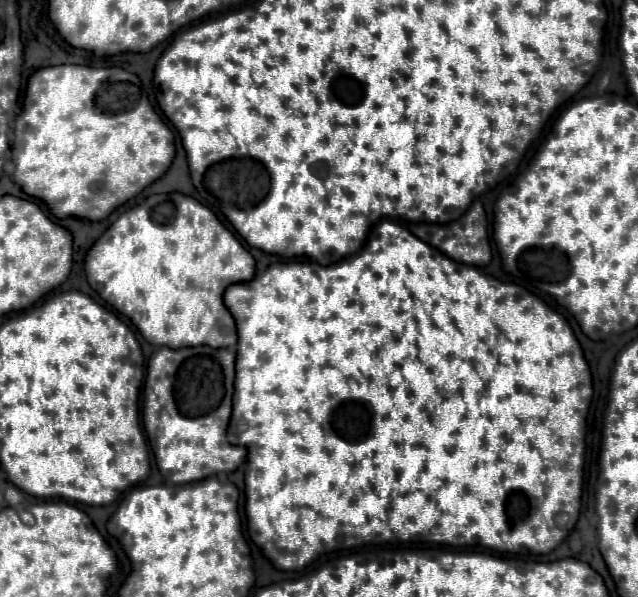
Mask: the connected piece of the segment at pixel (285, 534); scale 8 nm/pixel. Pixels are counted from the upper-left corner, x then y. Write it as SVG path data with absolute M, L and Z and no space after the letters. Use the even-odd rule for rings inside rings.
M383 220L377 226L375 238L371 238L357 254L343 258L339 264L321 266L317 262L297 262L297 260L279 262L279 264L271 266L271 270L255 276L249 282L231 284L225 290L223 300L225 300L225 306L229 308L231 316L235 318L237 336L239 336L239 352L237 352L237 364L235 364L233 414L231 414L231 422L229 422L229 428L227 428L227 438L229 438L229 442L233 446L247 448L247 472L245 472L245 498L247 500L245 500L245 512L247 512L247 522L249 522L249 536L261 548L261 552L273 562L275 568L279 568L279 570L301 570L309 562L317 560L323 554L329 554L335 548L357 548L357 546L361 546L365 542L371 542L371 540L409 542L409 540L421 536L425 540L431 540L431 542L437 542L437 544L447 544L447 546L457 546L457 548L483 546L483 548L497 550L497 552L507 552L507 554L547 554L547 552L555 550L567 538L565 530L569 534L571 526L575 526L575 522L579 518L581 482L583 482L583 448L585 448L583 432L585 432L585 418L587 418L587 410L589 410L589 402L591 402L593 390L591 390L589 366L581 356L583 352L581 352L579 342L575 340L575 336L573 336L569 324L565 322L565 318L561 314L557 314L555 310L551 310L543 300L539 300L537 296L529 294L525 288L521 288L517 284L489 278L489 276L481 274L477 268L473 268L473 266L449 260L439 250L427 246L425 242L415 238L409 230L393 224L391 220ZM579 374L581 374L581 406L579 406ZM511 502L515 502L515 518L509 520L507 506L511 506Z

